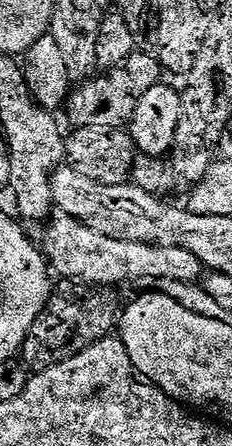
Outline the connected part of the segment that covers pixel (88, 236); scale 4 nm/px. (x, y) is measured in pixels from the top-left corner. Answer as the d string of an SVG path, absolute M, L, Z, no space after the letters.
M56 213L46 226L47 235L41 246L50 269L54 273L56 270L60 274L58 277L63 280L78 280L93 286L115 288L118 282L127 282L130 278L168 278L174 282L198 283L205 274L203 263L197 256L193 256L191 250L185 248L113 240L109 236L101 236L101 232L93 232L93 228L81 224L68 214Z

